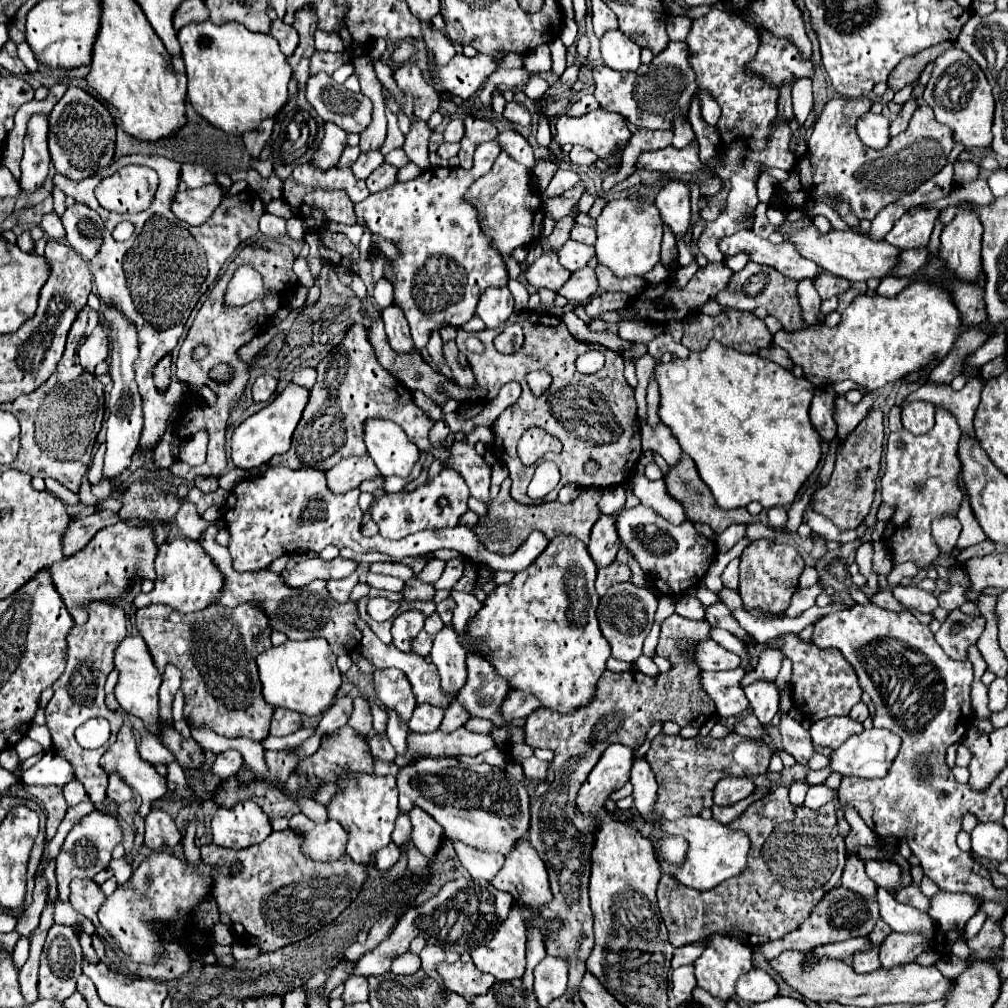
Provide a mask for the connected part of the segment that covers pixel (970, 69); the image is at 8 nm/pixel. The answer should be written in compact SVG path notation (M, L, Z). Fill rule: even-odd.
M953 47L945 55L935 59L935 69L925 87L923 99L929 107L933 107L937 121L953 129L953 139L957 143L963 143L965 147L991 145L993 141L991 125L993 125L993 113L995 113L995 99L991 93L991 85L987 77L983 75L983 71L979 69L979 65L971 61L971 57L967 57L967 53L963 53L959 47ZM943 79L951 79L947 81L947 85L951 87L941 99L935 99L935 85L941 85Z

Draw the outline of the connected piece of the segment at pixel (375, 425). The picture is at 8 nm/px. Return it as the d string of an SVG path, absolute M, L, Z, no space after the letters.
M367 421L365 445L383 477L397 475L407 479L421 455L419 447L413 445L403 429L391 421Z

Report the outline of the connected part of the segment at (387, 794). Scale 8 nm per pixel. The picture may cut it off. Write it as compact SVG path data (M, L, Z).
M347 773L347 775L339 775L335 785L337 785L337 793L327 803L327 813L331 819L337 819L351 831L347 855L357 863L367 863L371 853L379 851L391 841L391 833L399 811L395 777Z

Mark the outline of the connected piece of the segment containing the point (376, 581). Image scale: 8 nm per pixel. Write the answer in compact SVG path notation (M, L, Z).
M369 571L367 583L377 587L377 589L387 589L387 591L401 591L403 589L403 581L397 577L389 577L389 575L377 575Z

